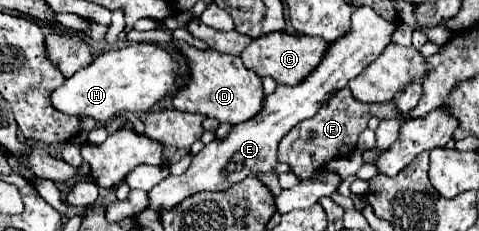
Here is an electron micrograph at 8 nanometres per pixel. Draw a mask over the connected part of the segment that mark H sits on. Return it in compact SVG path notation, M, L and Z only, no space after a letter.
M137 42L97 56L87 68L65 80L65 84L51 94L51 102L65 114L77 114L81 118L91 116L99 124L105 124L119 110L131 110L135 114L149 112L159 100L179 88L177 80L179 62L173 52L157 44Z

